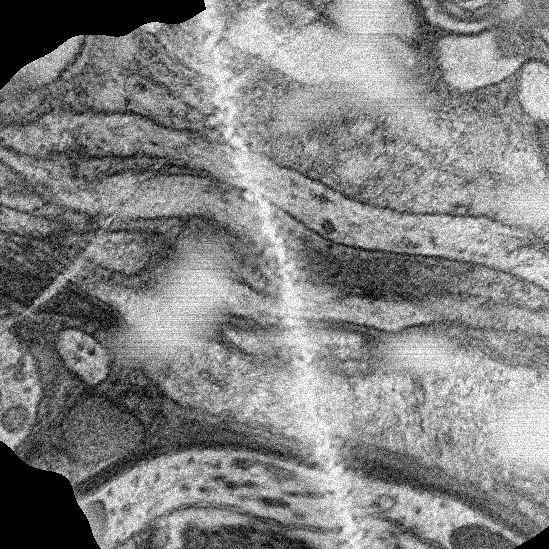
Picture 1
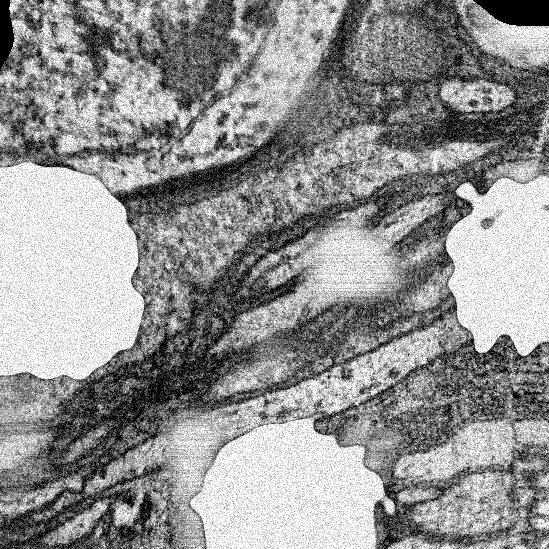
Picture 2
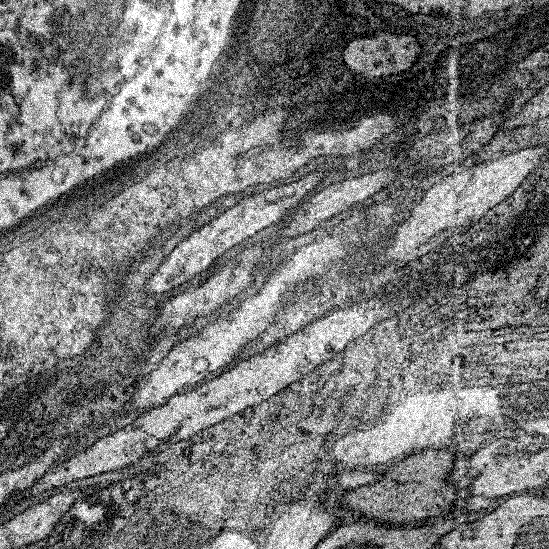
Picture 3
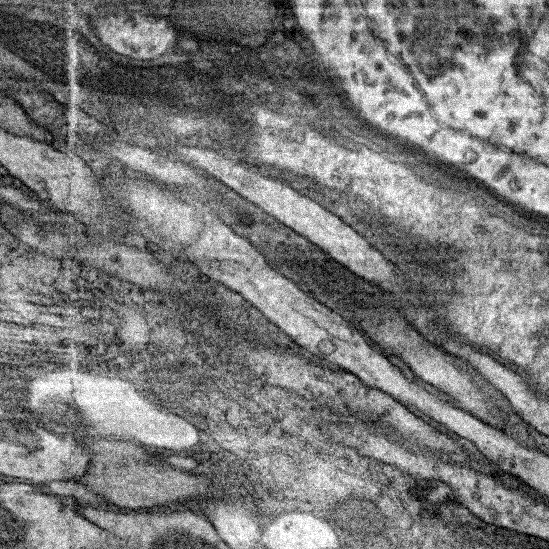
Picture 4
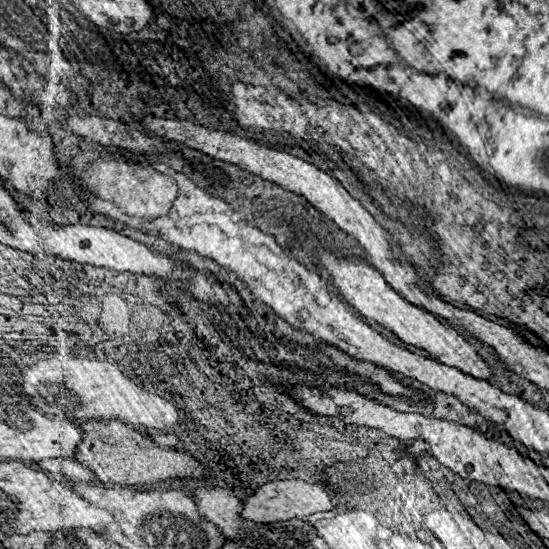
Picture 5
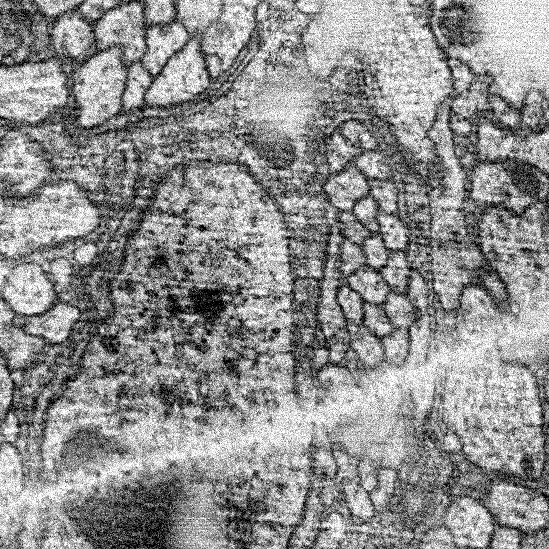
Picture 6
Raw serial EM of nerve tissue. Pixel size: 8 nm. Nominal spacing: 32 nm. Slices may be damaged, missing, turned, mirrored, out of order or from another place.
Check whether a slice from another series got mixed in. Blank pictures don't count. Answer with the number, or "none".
6

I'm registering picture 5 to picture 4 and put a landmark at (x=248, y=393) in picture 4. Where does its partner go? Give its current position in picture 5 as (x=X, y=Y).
(x=223, y=371)

